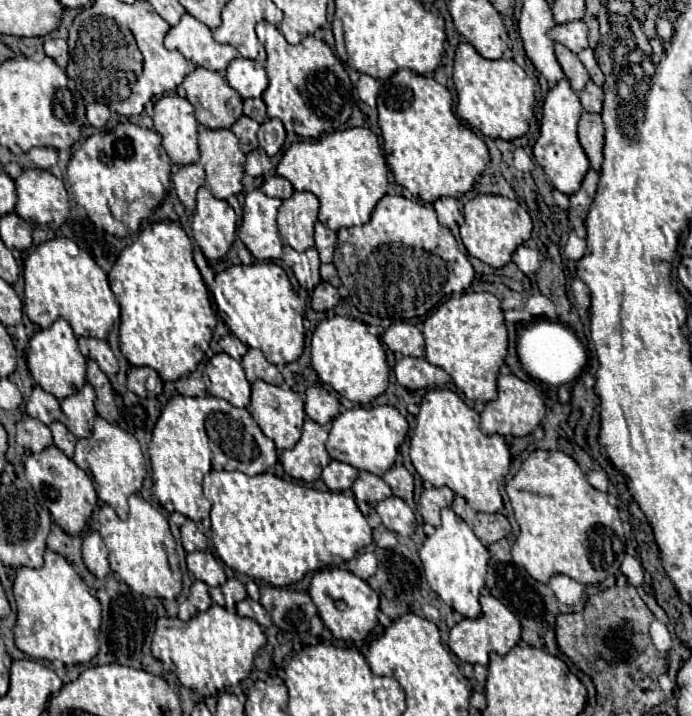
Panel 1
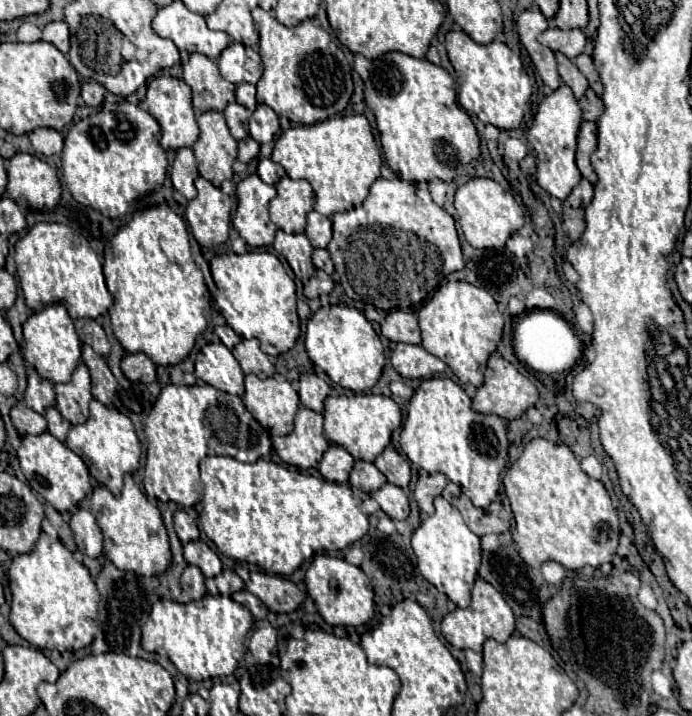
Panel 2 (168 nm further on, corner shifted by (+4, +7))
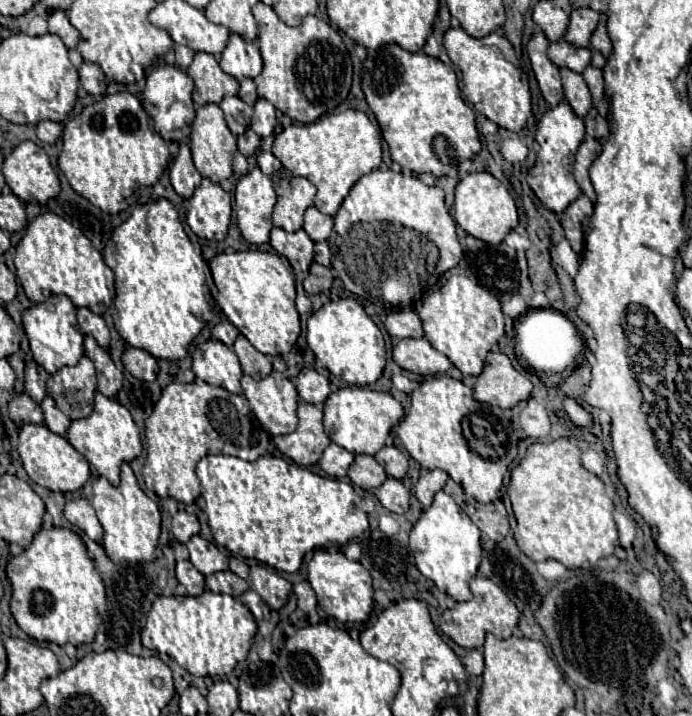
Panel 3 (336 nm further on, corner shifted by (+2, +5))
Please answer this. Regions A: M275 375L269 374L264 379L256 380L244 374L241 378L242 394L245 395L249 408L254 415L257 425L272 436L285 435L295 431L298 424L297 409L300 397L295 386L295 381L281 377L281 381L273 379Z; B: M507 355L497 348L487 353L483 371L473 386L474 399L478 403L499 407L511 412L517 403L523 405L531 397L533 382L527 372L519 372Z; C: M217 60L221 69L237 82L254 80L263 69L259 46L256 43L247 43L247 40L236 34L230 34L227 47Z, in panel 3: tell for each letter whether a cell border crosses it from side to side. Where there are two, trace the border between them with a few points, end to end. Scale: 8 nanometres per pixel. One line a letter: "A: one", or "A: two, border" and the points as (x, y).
A: one
B: one
C: one

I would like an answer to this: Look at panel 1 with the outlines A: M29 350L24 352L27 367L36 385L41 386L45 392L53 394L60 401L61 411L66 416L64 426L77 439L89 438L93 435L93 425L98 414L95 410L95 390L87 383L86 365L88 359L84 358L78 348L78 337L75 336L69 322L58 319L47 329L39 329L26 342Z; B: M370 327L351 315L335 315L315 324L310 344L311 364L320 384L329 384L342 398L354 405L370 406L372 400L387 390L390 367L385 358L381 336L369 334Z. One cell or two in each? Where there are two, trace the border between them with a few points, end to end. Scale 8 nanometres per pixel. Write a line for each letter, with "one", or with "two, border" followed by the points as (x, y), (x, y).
A: two, border (86, 382), (75, 393), (59, 400)
B: one

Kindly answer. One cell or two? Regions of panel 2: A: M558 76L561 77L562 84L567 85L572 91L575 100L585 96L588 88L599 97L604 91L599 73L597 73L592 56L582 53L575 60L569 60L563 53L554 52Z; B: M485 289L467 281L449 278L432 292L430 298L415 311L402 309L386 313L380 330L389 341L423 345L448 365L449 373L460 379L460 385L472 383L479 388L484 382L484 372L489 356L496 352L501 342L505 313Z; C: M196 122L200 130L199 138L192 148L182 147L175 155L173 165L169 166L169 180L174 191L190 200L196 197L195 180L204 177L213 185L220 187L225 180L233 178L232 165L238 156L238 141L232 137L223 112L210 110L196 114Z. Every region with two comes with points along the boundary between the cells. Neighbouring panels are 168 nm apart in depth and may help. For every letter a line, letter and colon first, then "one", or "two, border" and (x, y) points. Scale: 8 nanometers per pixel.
A: two, border (574, 60), (574, 64), (586, 79), (589, 87)
B: two, border (416, 312), (417, 324), (421, 335), (420, 343)
C: two, border (192, 148), (196, 168), (200, 175)

